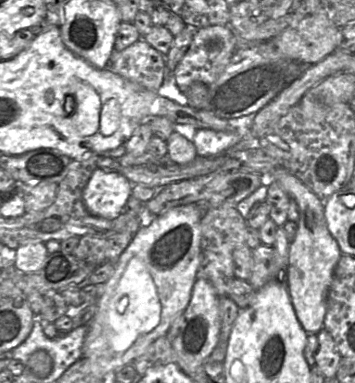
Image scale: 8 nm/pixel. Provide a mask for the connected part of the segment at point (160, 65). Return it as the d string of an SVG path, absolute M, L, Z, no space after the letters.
M142 38L122 51L113 52L108 67L127 80L155 92L166 79L165 56Z

